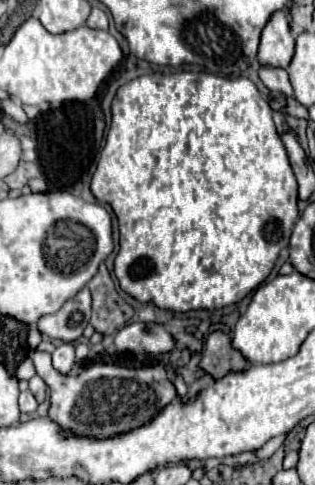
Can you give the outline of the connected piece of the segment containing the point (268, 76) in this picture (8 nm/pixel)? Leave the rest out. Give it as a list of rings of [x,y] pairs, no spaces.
[[[260,66],[258,68],[260,80],[264,82],[264,86],[272,92],[282,92],[288,98],[292,98],[292,86],[288,80],[288,72],[286,68],[274,68],[274,66]]]

